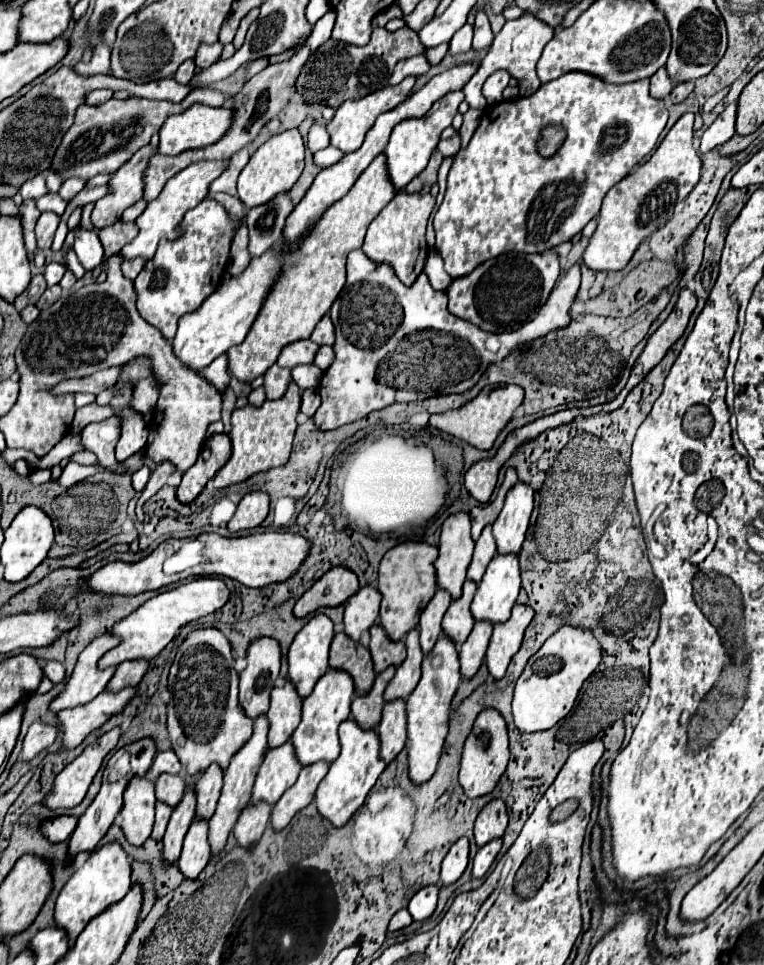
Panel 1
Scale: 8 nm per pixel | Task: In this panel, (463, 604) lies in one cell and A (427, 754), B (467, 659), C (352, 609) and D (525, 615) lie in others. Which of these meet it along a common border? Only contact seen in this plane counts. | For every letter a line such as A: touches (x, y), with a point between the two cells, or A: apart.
A: touches (450, 639)
B: touches (468, 635)
C: apart
D: apart

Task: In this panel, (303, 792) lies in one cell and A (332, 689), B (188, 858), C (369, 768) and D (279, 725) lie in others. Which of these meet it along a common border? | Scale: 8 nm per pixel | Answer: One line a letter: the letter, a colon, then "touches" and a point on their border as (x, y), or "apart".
A: touches (317, 762)
B: apart
C: touches (321, 781)
D: apart

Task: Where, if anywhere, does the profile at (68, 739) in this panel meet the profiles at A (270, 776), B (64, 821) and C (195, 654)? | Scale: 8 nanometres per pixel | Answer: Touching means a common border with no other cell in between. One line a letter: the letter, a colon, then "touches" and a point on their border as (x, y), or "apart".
A: apart
B: apart
C: apart

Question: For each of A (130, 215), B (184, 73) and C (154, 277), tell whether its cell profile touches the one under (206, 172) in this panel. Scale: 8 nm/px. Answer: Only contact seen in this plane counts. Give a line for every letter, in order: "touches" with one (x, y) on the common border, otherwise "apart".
A: touches (141, 212)
B: apart
C: touches (190, 209)

